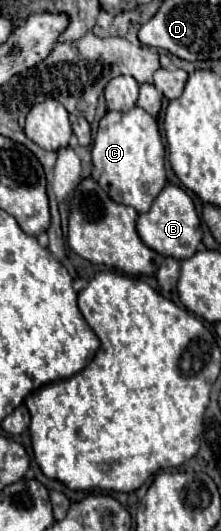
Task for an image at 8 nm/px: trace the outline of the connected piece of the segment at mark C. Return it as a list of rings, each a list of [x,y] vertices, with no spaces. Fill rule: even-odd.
[[[134,107],[128,113],[108,111],[100,119],[100,127],[92,145],[92,163],[98,185],[106,189],[112,201],[128,205],[138,213],[146,213],[166,185],[164,145],[156,119],[140,107]]]

